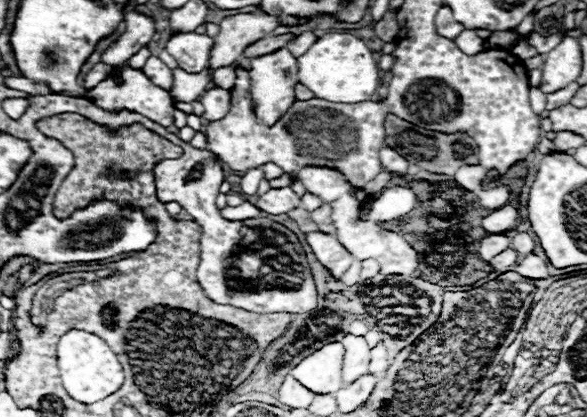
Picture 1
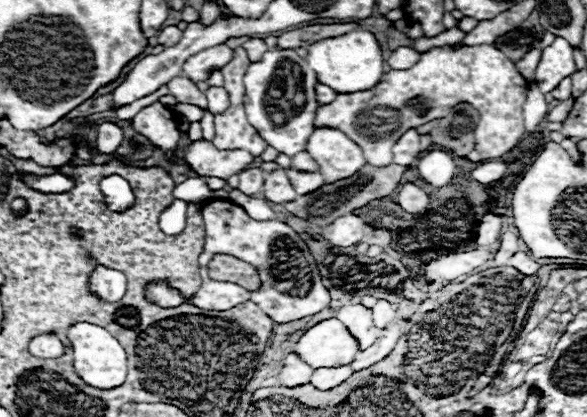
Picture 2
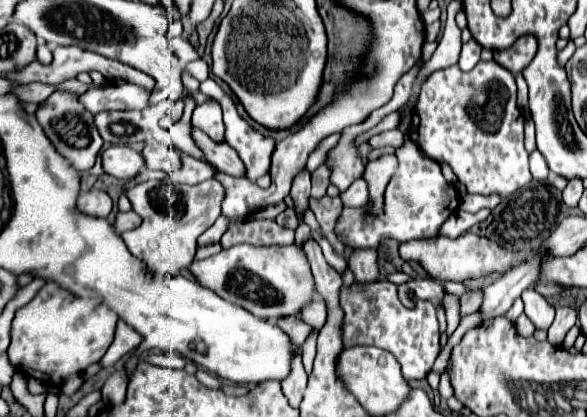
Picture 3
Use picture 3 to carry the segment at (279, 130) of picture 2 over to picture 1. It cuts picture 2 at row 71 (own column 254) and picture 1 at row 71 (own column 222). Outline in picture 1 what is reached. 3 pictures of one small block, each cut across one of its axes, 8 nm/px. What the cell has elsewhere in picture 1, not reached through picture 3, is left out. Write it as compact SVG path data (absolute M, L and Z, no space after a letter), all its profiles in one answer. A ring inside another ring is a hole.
M278 50L266 56L250 60L250 94L254 104L254 114L266 126L274 126L280 116L296 102L294 86L298 84L298 60L286 50Z

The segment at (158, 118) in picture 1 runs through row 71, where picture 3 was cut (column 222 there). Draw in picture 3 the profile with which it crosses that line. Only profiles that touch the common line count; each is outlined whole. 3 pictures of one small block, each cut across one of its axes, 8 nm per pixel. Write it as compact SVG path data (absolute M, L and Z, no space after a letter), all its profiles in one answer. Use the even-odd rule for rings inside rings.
M208 100L200 106L194 108L192 112L192 124L198 126L200 130L204 130L212 140L222 142L222 134L224 134L224 124L222 124L222 110L218 106L218 102Z

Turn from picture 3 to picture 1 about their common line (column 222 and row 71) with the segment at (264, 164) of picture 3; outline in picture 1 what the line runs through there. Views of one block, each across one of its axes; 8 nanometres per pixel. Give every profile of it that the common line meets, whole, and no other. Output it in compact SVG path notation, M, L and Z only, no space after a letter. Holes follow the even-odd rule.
M104 62L96 64L96 66L94 66L94 70L92 70L92 72L86 76L84 88L86 88L86 90L92 90L92 88L94 88L94 84L100 84L102 80L106 80L106 76L112 72L112 68L114 68L114 66L104 64Z

